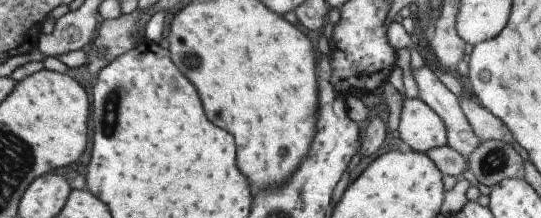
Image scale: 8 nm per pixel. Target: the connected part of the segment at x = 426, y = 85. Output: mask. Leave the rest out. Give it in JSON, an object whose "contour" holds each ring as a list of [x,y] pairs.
{"contour":[[[425,64],[413,70],[412,77],[417,84],[417,97],[441,118],[447,145],[467,161],[471,152],[481,146],[482,141],[473,134],[467,118],[461,112],[457,97],[437,80],[437,76]]]}

